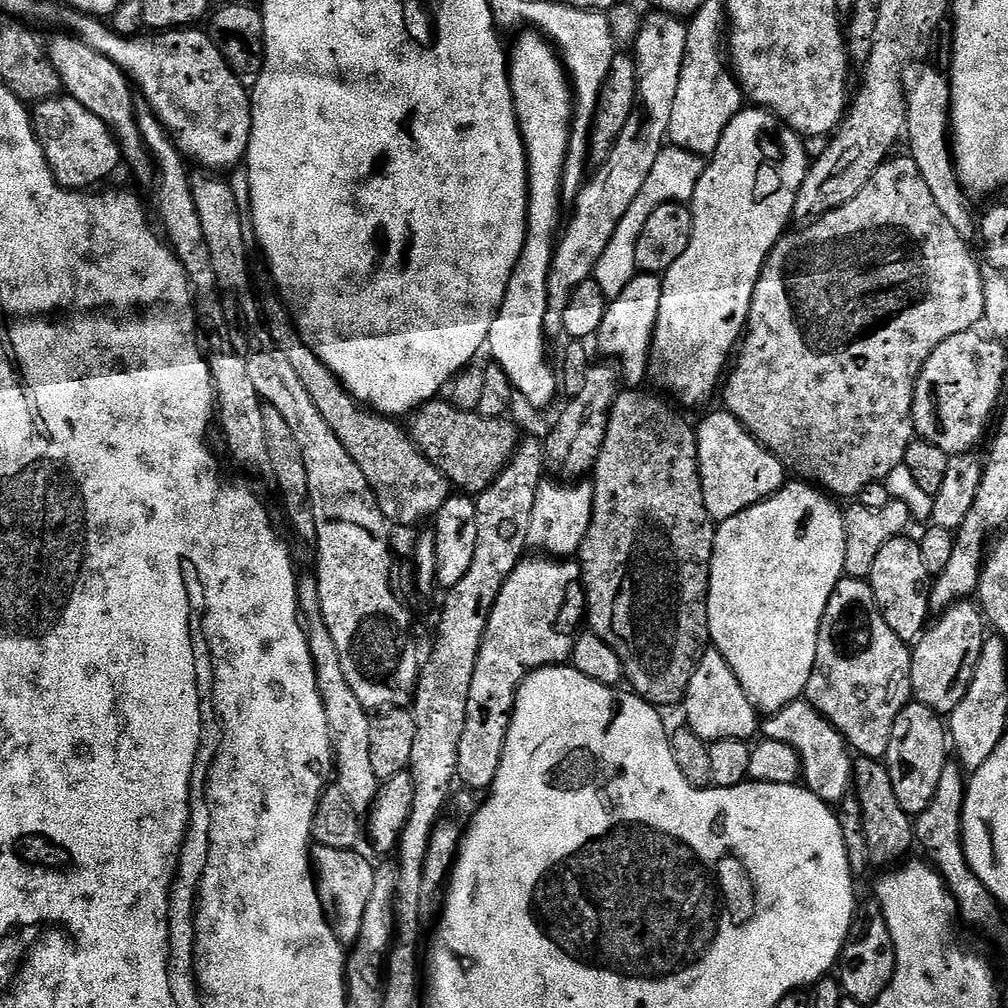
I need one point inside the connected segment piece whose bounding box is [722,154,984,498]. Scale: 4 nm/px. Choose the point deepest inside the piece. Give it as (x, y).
(845, 313)

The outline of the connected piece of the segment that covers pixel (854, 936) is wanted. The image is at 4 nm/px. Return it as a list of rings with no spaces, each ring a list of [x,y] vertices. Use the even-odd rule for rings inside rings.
[[[868,898],[865,904],[863,901],[857,907],[856,917],[852,920],[844,949],[840,951],[838,979],[841,993],[854,998],[854,1002],[862,1002],[865,1006],[875,1005],[877,998],[886,990],[895,973],[894,942],[890,938],[886,918],[875,899]]]

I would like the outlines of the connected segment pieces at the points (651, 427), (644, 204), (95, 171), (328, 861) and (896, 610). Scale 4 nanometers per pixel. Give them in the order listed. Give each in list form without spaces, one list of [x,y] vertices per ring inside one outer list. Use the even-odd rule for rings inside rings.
[[[621,391],[610,410],[610,418],[606,426],[606,442],[602,442],[602,450],[596,459],[596,467],[590,473],[594,506],[590,518],[590,530],[586,530],[586,538],[578,553],[578,563],[580,579],[584,586],[587,627],[598,638],[602,638],[602,642],[606,642],[606,646],[610,646],[610,650],[614,650],[614,654],[618,654],[624,667],[624,680],[627,687],[648,701],[649,704],[679,705],[690,686],[690,678],[694,674],[696,663],[699,662],[700,655],[706,651],[706,645],[710,640],[708,635],[708,583],[710,582],[710,566],[714,554],[717,525],[710,518],[706,504],[702,502],[695,427],[691,423],[688,425],[678,413],[672,412],[673,405],[667,399],[661,398],[659,395],[651,396],[650,393],[644,391]]]
[[[665,146],[662,154],[658,154],[654,167],[650,169],[650,174],[641,192],[638,193],[638,198],[634,198],[630,210],[626,210],[622,222],[618,222],[618,228],[614,230],[610,244],[606,246],[606,250],[596,263],[594,279],[600,288],[600,293],[605,298],[622,294],[622,290],[626,290],[626,286],[630,286],[632,279],[638,275],[634,262],[634,246],[638,242],[638,234],[642,234],[642,226],[646,226],[646,218],[650,218],[650,214],[654,214],[654,210],[658,210],[660,204],[688,204],[691,202],[694,198],[694,190],[704,173],[705,163],[705,157],[671,146]]]
[[[61,94],[52,96],[35,105],[30,112],[32,129],[46,154],[46,162],[54,174],[54,178],[64,188],[73,190],[92,190],[103,182],[107,176],[116,172],[116,167],[121,167],[120,144],[112,135],[112,130],[82,102],[73,96]]]
[[[315,843],[309,851],[313,876],[319,901],[323,904],[324,916],[334,930],[334,938],[345,946],[355,944],[358,934],[362,934],[362,918],[366,915],[366,905],[374,890],[376,877],[375,863],[371,863],[357,849],[337,850]]]
[[[907,535],[896,536],[890,542],[886,542],[882,550],[878,550],[870,583],[876,605],[880,608],[882,618],[886,618],[886,626],[890,626],[890,630],[894,630],[898,638],[906,642],[915,642],[923,636],[930,620],[930,577],[926,570],[926,562],[922,562],[919,543],[915,539],[908,539]]]

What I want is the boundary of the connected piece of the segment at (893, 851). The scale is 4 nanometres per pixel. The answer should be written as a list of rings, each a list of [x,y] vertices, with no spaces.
[[[867,758],[857,759],[852,766],[852,782],[856,801],[862,806],[869,861],[873,865],[888,864],[884,866],[903,861],[909,855],[907,852],[914,848],[914,820],[906,814],[906,810],[902,810],[902,806],[898,806],[887,763]]]

